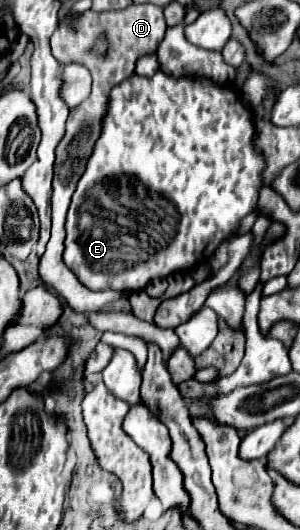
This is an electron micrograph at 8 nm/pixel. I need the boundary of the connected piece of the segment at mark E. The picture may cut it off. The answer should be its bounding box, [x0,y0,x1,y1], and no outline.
[64,69,266,291]

